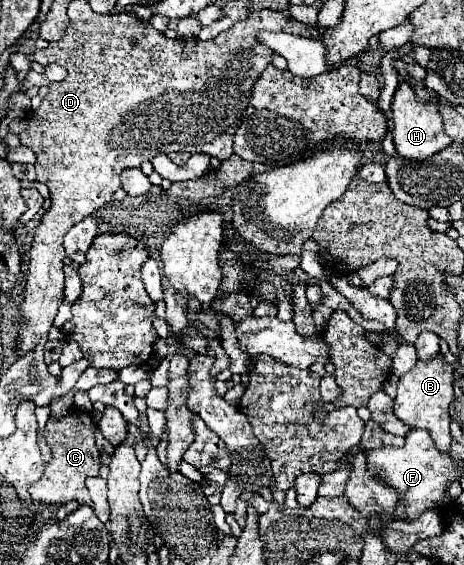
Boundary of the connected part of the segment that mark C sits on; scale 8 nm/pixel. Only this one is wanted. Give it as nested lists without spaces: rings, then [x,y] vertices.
[[[71,408],[69,416],[63,420],[53,420],[53,418],[47,420],[45,438],[47,438],[47,446],[51,446],[53,458],[51,458],[51,462],[47,462],[43,478],[29,488],[35,502],[63,506],[63,504],[75,500],[79,506],[91,504],[85,480],[89,476],[99,476],[99,458],[101,458],[101,454],[95,446],[93,430],[95,430],[93,418],[89,416],[89,412],[79,410],[79,408],[75,408],[75,410]]]

